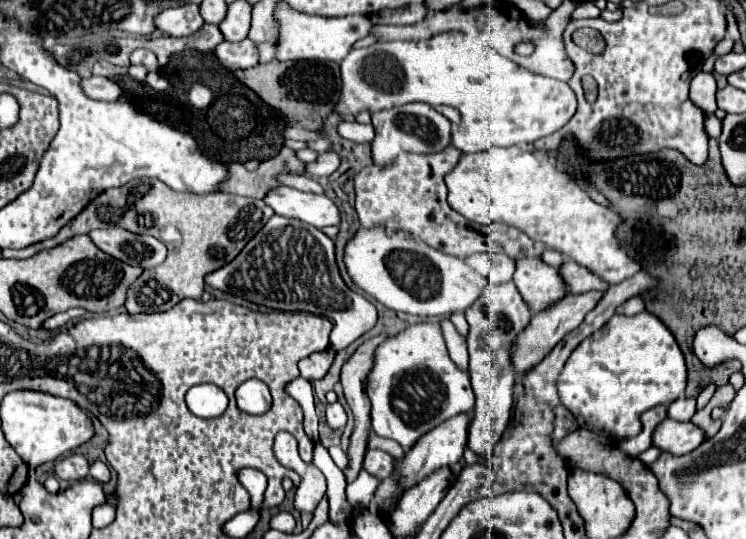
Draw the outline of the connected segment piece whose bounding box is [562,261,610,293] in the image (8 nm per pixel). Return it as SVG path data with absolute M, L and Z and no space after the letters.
M566 261L562 265L562 275L566 275L566 283L570 283L570 293L582 293L582 291L606 291L610 287L610 283L606 283L604 279L598 279L596 273L592 273L586 267L578 267L578 263L574 261Z

